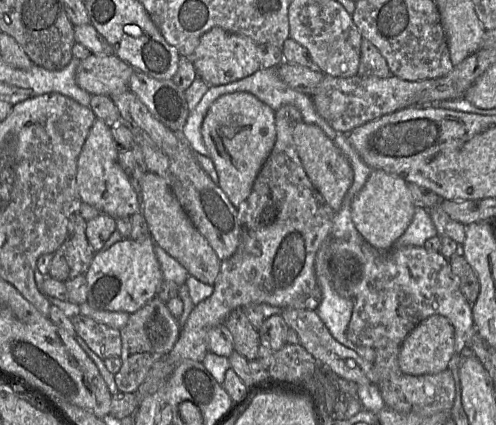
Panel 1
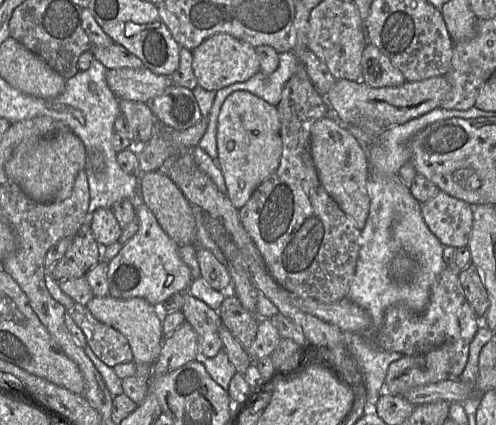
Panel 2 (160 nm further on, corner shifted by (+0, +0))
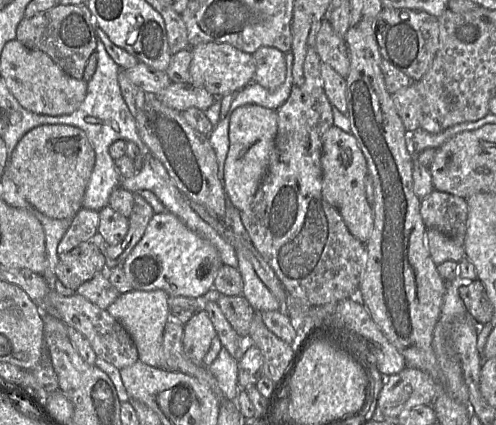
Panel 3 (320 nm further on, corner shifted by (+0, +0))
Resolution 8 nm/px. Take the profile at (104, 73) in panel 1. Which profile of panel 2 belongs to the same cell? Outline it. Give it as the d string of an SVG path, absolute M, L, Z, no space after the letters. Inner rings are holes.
M148 68L107 69L106 81L119 99L149 103L173 82L170 77L155 74Z

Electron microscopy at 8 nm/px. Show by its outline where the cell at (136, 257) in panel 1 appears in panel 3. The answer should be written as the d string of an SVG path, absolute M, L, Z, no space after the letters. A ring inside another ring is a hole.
M169 211L155 213L145 233L122 264L133 290L164 290L170 297L202 297L214 287L215 277L223 265L216 247L208 240L189 229L176 215Z

